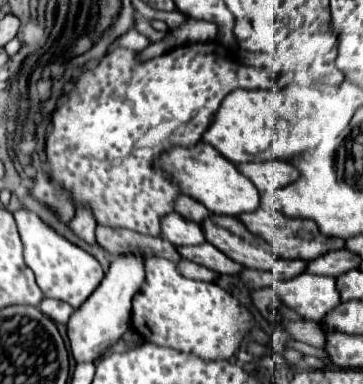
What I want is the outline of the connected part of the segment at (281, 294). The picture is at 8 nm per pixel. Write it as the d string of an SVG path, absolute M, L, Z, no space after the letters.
M297 275L295 279L277 281L273 295L303 319L321 321L327 311L341 303L335 279L323 275Z

